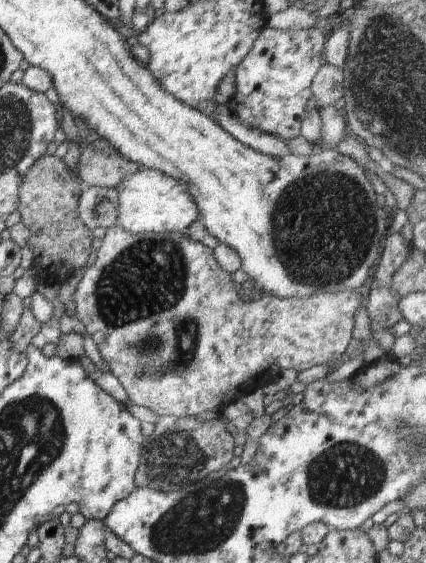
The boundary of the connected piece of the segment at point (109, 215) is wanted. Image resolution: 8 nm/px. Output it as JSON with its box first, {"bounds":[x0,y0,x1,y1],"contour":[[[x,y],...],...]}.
{"bounds":[77,186,118,229],"contour":[[[89,186],[81,192],[77,209],[78,216],[89,229],[113,227],[118,216],[118,190]]]}

